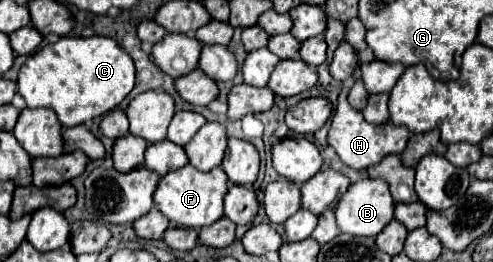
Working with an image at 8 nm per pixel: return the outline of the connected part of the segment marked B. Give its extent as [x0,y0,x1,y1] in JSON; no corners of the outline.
[336,179,394,237]

